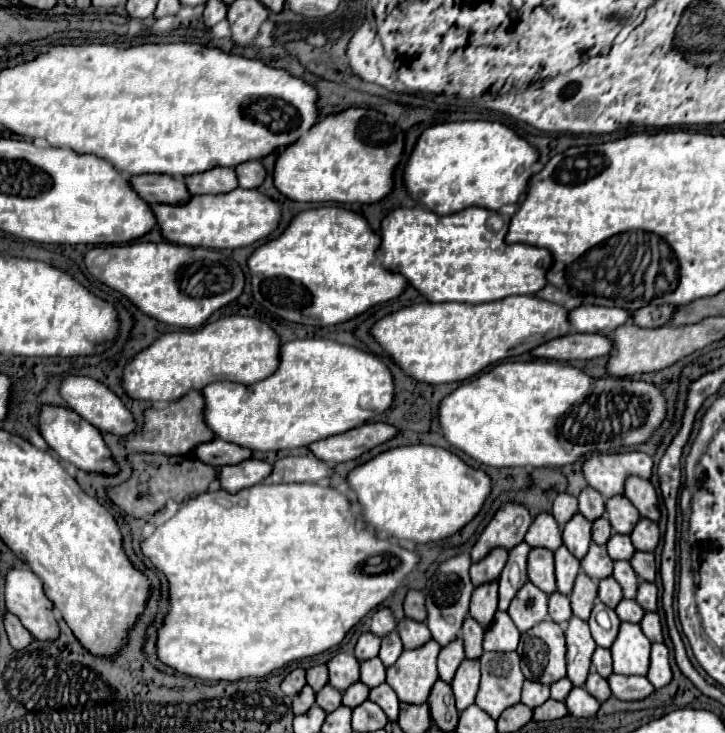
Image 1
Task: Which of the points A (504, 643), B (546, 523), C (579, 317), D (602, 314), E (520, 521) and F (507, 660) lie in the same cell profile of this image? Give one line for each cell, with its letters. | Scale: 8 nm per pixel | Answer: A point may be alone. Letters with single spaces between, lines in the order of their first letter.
A
B
C D
E
F

